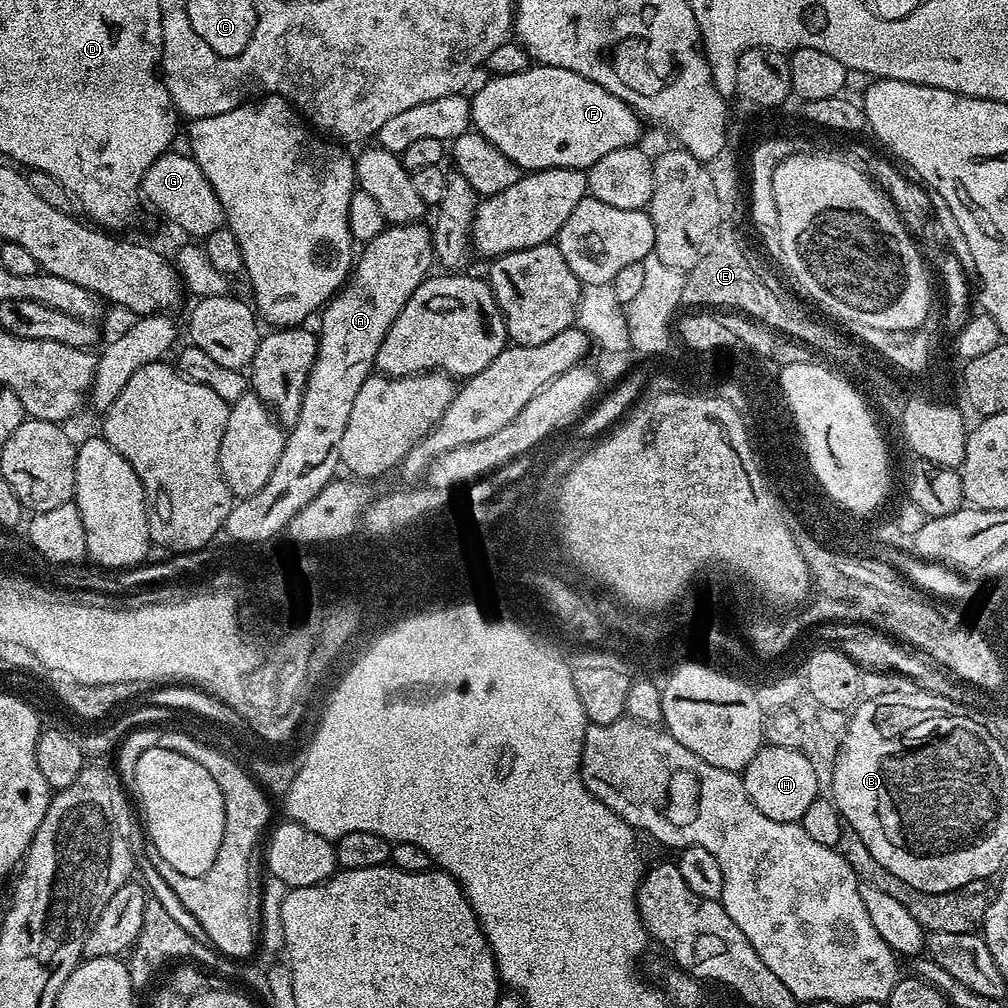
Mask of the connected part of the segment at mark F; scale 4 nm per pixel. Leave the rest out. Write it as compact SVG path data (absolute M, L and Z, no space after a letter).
M541 64L530 66L526 71L518 74L492 76L476 93L471 93L470 103L472 106L472 128L484 135L491 144L498 146L498 150L502 150L502 154L506 154L506 158L510 158L510 162L514 162L522 170L533 172L541 172L544 168L579 168L587 170L591 168L594 162L598 162L598 158L606 158L606 154L610 154L610 150L631 148L641 143L640 124L642 125L642 120L638 113L626 102L622 102L622 98L614 98L614 94L610 94L610 90L602 90L602 86L598 86L598 82L590 82L590 78L582 78L582 74L574 74L574 70L562 70L561 68Z

